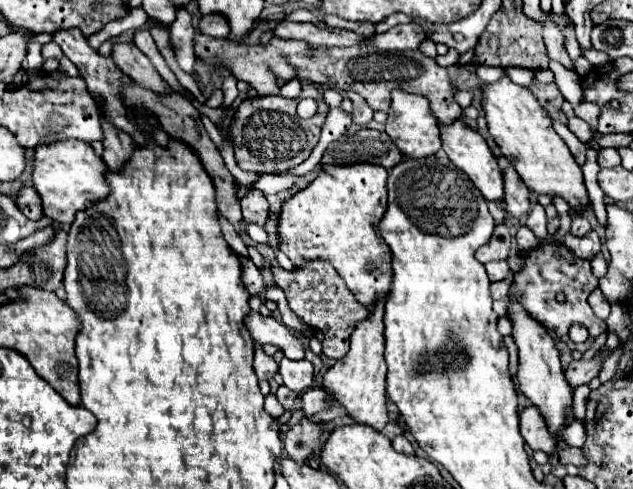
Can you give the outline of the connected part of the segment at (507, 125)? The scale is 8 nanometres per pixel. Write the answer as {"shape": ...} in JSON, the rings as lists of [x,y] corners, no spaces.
{"shape":[[[508,77],[486,85],[482,89],[482,109],[488,121],[488,131],[498,143],[502,155],[512,163],[518,171],[526,187],[538,195],[562,197],[570,209],[580,211],[590,203],[588,191],[584,187],[582,169],[572,157],[568,145],[562,137],[552,129],[552,119],[546,109],[536,101],[530,89],[516,85]]]}

